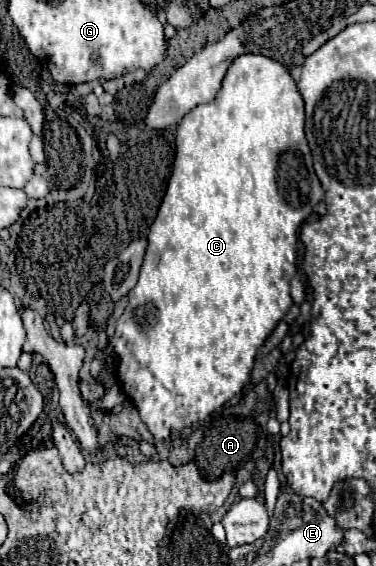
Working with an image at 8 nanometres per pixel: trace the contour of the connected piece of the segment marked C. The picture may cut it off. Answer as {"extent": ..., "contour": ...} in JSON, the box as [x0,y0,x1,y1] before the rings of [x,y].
{"extent":[111,54,323,444],"contour":[[[243,54],[235,58],[235,62],[229,66],[225,74],[225,80],[217,98],[209,104],[195,106],[177,126],[177,154],[175,154],[173,174],[169,178],[165,198],[161,202],[161,208],[149,232],[149,246],[147,246],[147,254],[141,266],[139,282],[129,292],[129,304],[125,312],[121,314],[121,318],[117,320],[115,336],[111,338],[113,350],[119,357],[118,382],[126,397],[133,400],[135,408],[139,410],[141,420],[145,422],[147,430],[153,434],[155,440],[163,440],[171,444],[171,432],[181,432],[193,422],[207,418],[215,408],[223,406],[227,400],[239,394],[251,378],[257,350],[263,346],[267,336],[275,330],[279,320],[293,306],[293,300],[289,296],[289,280],[295,274],[297,230],[301,228],[305,218],[313,212],[313,206],[323,198],[323,188],[313,170],[311,152],[305,140],[303,126],[305,126],[303,98],[291,74],[287,72],[283,64],[265,56],[255,56],[255,54]]]}

